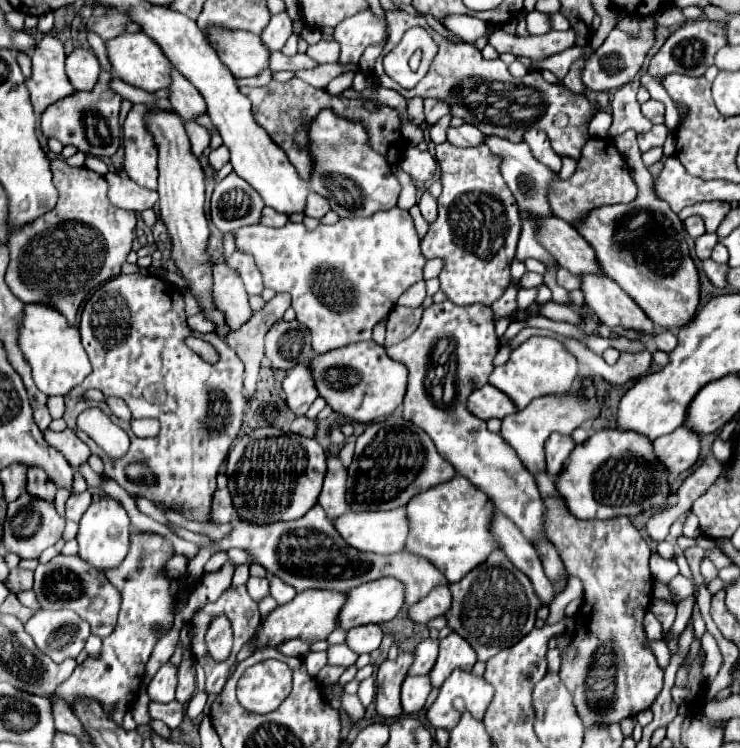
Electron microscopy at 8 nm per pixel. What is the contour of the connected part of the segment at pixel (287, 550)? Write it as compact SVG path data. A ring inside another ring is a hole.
M315 505L305 517L299 517L295 521L277 521L267 525L257 523L245 523L245 519L235 517L231 521L231 531L221 541L211 539L211 545L199 545L197 555L189 561L187 575L189 579L199 579L203 575L203 567L209 561L209 557L219 549L249 549L257 563L263 565L267 571L271 571L275 577L285 581L287 585L293 585L297 591L305 589L333 589L333 591L351 591L357 585L363 585L365 581L373 581L379 577L395 577L405 583L407 593L405 601L407 605L415 605L423 595L429 595L433 587L449 585L447 579L443 579L443 573L429 563L427 559L419 555L411 555L409 551L393 553L393 555L375 555L375 553L363 553L355 547L349 547L339 531L335 531L335 525L331 519L327 519L323 507Z

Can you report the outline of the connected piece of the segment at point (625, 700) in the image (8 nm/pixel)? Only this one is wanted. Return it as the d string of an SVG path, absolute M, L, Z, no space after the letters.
M537 475L541 497L547 505L547 537L557 547L559 557L563 559L567 573L575 575L583 583L583 607L577 613L577 627L575 627L575 651L569 651L563 657L563 667L559 671L561 681L573 695L573 703L577 707L583 725L609 725L621 723L627 717L635 717L639 711L651 707L655 697L663 687L663 669L657 665L653 651L645 645L645 631L643 631L643 617L645 609L649 609L651 595L653 595L653 575L649 571L651 551L643 535L635 529L629 517L615 517L607 521L583 521L577 519L567 507L559 505L565 501L551 475Z

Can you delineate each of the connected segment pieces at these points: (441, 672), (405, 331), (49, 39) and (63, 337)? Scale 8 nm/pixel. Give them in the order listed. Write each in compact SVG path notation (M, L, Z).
M453 631L441 639L439 643L439 657L435 667L429 673L431 685L433 687L441 687L443 679L447 679L447 675L451 675L453 669L463 669L463 671L471 671L473 665L477 661L477 655L473 651L473 647L459 635L455 635Z
M395 307L387 319L385 347L391 347L407 339L417 329L421 321L421 313L423 313L423 307Z
M43 35L33 51L33 73L25 79L31 105L37 115L45 111L47 105L55 103L63 95L75 91L65 75L65 51L63 43L55 35Z
M45 305L25 307L25 317L21 321L19 331L19 345L33 369L35 385L45 395L67 395L91 373L91 363L87 359L87 351L83 351L79 329L69 327L63 315L59 315L51 307Z

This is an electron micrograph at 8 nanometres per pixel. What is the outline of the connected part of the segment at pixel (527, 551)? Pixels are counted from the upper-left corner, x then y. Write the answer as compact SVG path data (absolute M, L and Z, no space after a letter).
M495 511L493 515L491 533L501 541L505 555L511 559L511 563L519 567L519 571L523 571L531 579L535 593L539 595L539 599L543 599L543 607L549 607L557 597L555 587L547 579L543 563L537 551L531 547L531 543L521 535L521 531L501 511Z

